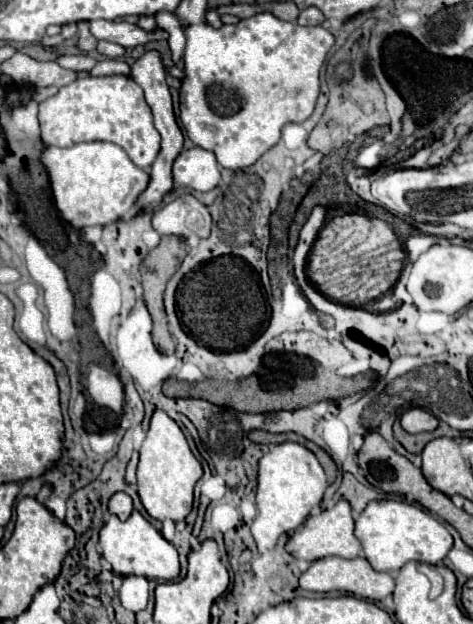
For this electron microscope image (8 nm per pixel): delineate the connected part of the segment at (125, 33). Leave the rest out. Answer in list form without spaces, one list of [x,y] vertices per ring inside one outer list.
[[[91,20],[89,22],[89,30],[97,40],[107,40],[107,42],[115,42],[121,46],[137,46],[137,44],[145,44],[149,40],[161,40],[167,38],[165,30],[157,30],[157,32],[145,32],[135,24],[129,22],[109,22],[109,20]]]

